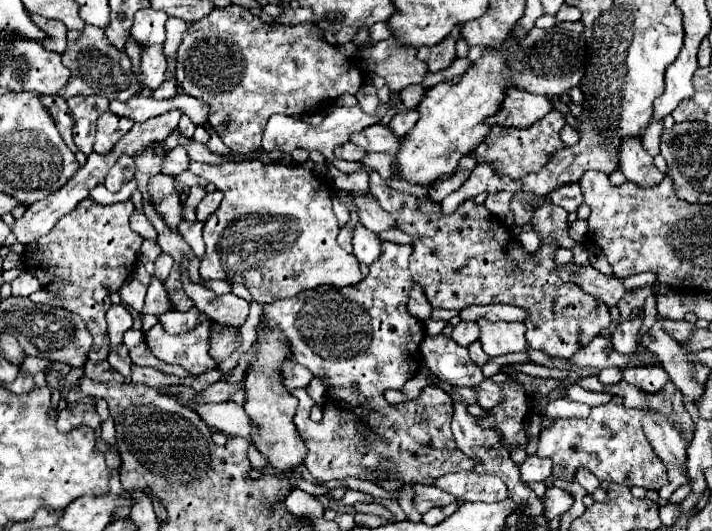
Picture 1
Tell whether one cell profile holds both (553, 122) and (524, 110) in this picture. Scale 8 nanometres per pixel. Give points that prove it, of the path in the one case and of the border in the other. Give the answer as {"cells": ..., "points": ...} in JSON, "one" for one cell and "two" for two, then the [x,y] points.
{"cells":"two","points":[[493,126],[512,126],[519,127],[520,129],[527,129],[528,127],[531,127],[534,123],[540,122],[540,119],[543,119],[553,109]]}

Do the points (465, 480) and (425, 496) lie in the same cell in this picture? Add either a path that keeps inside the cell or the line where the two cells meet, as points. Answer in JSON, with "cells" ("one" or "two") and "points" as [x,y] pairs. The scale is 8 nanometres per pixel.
{"cells":"two","points":[[434,485],[442,489],[442,491],[446,491],[446,493],[454,495],[454,497],[457,497],[458,499],[460,499],[460,501],[463,502]]}

